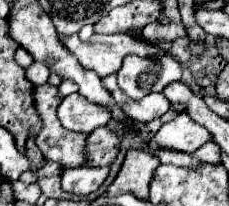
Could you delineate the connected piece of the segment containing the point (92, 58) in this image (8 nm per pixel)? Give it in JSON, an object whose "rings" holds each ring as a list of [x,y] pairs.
{"rings":[[[114,33],[114,35],[94,35],[90,43],[82,43],[78,35],[74,37],[60,37],[62,43],[66,43],[66,49],[78,57],[78,63],[86,69],[94,69],[98,77],[106,77],[110,73],[118,73],[122,59],[128,53],[136,53],[140,57],[154,57],[164,55],[158,47],[134,41],[126,33]]]}

